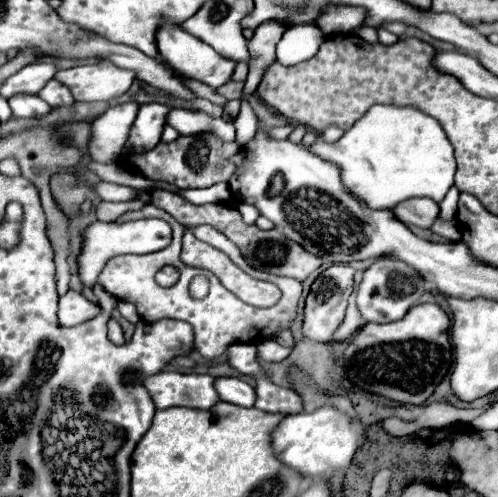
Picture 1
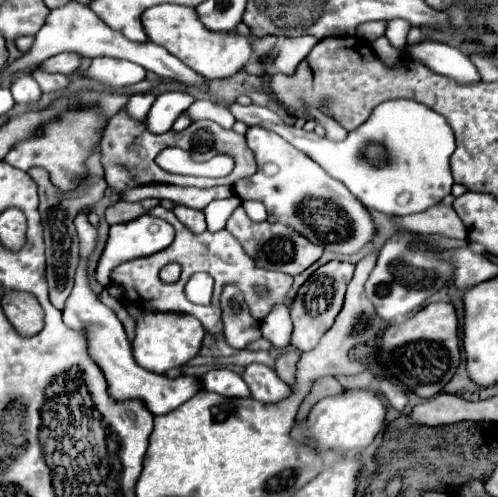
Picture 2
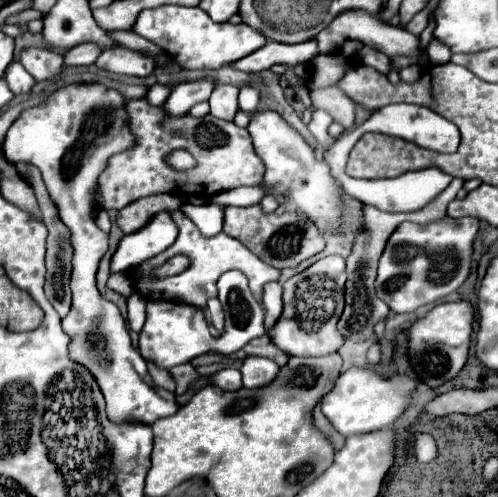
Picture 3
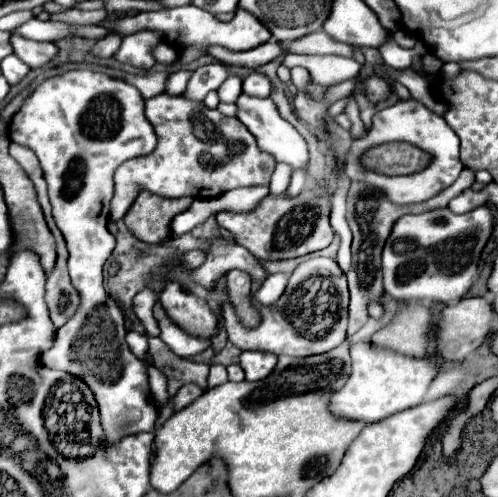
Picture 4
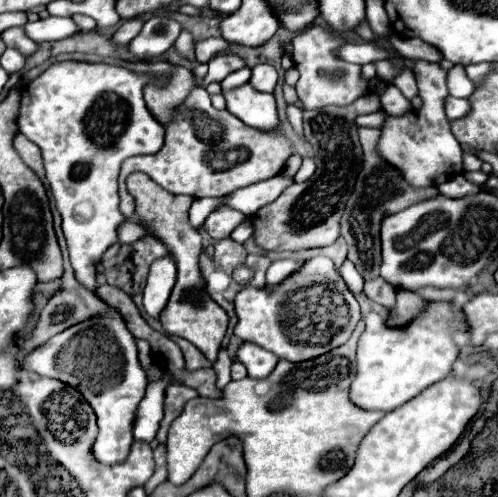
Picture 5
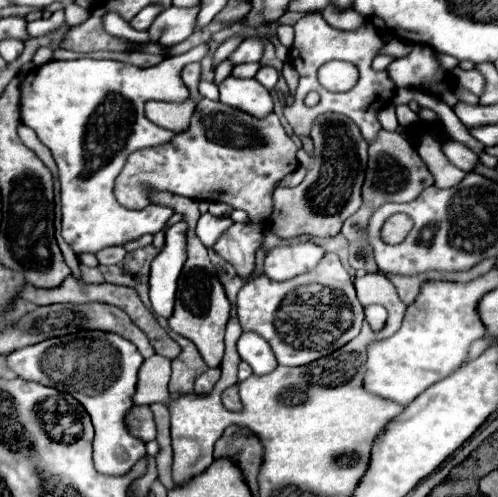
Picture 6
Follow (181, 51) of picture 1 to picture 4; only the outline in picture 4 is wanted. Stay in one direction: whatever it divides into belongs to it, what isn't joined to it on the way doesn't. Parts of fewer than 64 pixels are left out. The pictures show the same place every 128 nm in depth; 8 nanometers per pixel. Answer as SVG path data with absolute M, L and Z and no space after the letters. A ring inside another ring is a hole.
M192 4L182 6L182 8L164 8L156 12L140 12L130 18L120 18L116 24L108 24L112 30L120 32L122 36L140 32L140 30L160 30L162 38L166 44L170 44L176 50L186 50L186 48L196 48L200 50L202 56L208 56L208 50L212 46L222 46L232 52L244 52L252 50L264 42L270 40L270 32L266 26L262 26L254 16L250 16L246 10L236 10L236 16L230 22L220 22L216 20L210 12L204 12Z

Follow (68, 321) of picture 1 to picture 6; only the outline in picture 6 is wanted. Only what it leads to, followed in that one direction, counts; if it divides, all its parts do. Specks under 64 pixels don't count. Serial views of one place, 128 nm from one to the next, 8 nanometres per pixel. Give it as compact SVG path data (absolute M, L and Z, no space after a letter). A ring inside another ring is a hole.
M200 44L182 56L166 58L162 64L152 68L136 68L132 64L114 62L114 60L52 60L40 66L34 74L28 74L20 86L20 106L22 106L22 122L30 126L40 142L50 148L52 158L58 166L60 180L60 198L62 198L62 238L70 244L76 256L84 252L100 252L106 246L124 244L124 240L134 240L144 234L156 234L164 228L166 220L174 214L164 206L146 206L144 210L126 210L118 204L112 192L112 178L120 174L128 154L148 148L160 146L168 142L174 132L164 130L152 124L144 116L144 104L148 100L172 100L182 102L188 98L186 84L180 78L180 72L186 64L204 60L210 52L208 44ZM80 330L72 336L44 340L8 354L8 366L24 380L36 380L72 394L90 414L96 428L94 466L108 476L126 474L146 454L146 444L130 434L124 416L134 406L138 370L144 358L138 348L114 332Z

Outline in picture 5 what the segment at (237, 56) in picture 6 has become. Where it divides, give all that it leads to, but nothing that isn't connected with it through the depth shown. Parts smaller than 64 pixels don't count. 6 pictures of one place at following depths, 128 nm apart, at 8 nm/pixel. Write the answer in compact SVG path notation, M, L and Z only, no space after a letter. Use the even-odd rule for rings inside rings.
M220 54L208 62L208 74L202 78L202 86L206 88L210 82L222 82L234 70L244 68L244 60L236 54Z

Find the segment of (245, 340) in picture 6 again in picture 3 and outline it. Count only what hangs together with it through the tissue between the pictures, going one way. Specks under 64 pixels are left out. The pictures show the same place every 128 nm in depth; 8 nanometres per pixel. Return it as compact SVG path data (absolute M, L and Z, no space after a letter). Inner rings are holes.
M248 356L242 364L242 376L244 376L244 386L246 388L268 386L278 376L278 372L280 372L278 364L268 360L268 358Z

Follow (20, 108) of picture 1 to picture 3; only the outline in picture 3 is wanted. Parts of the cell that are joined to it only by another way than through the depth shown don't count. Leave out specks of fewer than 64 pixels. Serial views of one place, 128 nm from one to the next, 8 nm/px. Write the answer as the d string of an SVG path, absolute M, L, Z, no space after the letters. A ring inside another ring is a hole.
M12 62L8 66L8 70L6 70L6 82L8 82L8 86L10 86L10 90L12 90L14 96L28 94L34 88L34 84L36 84L36 80L18 62Z

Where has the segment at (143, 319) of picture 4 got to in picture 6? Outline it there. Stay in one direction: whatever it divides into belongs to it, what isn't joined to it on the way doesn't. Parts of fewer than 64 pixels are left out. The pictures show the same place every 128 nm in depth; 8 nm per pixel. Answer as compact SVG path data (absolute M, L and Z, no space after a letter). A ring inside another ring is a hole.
M178 222L166 232L166 244L150 270L150 302L158 316L170 318L180 270L186 260L186 224Z

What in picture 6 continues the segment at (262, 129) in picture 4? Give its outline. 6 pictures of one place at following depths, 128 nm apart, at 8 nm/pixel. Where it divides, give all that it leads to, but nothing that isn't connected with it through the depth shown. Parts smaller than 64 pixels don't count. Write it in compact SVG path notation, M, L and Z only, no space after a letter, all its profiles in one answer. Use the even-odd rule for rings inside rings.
M228 76L218 88L220 88L220 102L232 108L240 108L242 112L248 112L250 116L264 118L268 116L268 112L274 110L270 92L254 78L242 80L242 78Z

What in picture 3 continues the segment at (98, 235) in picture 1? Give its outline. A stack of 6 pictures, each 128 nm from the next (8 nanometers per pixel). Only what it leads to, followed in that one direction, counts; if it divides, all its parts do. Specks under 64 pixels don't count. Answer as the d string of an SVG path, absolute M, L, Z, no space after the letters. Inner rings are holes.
M158 212L146 228L140 228L132 234L126 234L124 240L120 240L112 260L110 260L110 272L126 272L136 268L140 262L164 252L168 246L174 244L178 236L178 228L168 212Z

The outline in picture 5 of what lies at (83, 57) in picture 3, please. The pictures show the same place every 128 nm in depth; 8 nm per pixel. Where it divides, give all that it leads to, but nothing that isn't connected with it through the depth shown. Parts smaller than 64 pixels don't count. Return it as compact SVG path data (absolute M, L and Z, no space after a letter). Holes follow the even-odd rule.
M128 20L128 22L124 22L114 34L112 34L112 42L116 44L116 46L126 46L138 32L140 32L140 28L142 28L142 20Z

